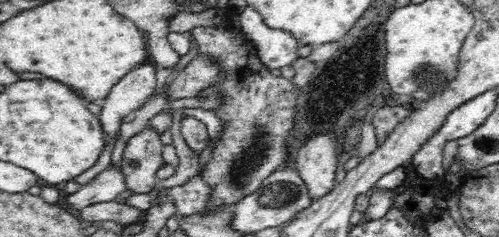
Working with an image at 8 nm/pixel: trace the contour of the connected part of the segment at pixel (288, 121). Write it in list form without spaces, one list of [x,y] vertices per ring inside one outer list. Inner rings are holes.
[[[220,26],[196,27],[191,33],[198,44],[198,52],[211,56],[225,74],[223,81],[201,92],[204,98],[216,92],[224,95],[224,104],[215,113],[225,122],[224,135],[217,142],[212,160],[201,178],[214,189],[208,211],[230,209],[258,191],[263,180],[287,160],[284,140],[294,128],[296,100],[301,90],[292,81],[273,76],[248,40],[240,41]]]

